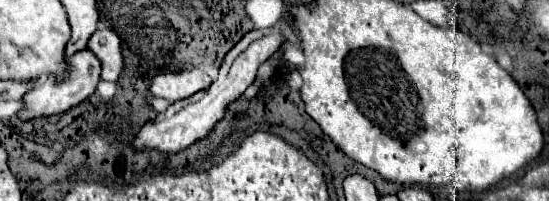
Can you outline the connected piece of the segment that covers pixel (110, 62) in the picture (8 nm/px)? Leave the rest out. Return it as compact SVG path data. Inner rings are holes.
M99 29L89 37L87 47L97 55L101 61L101 79L103 81L117 81L123 71L123 53L121 41L111 29Z

